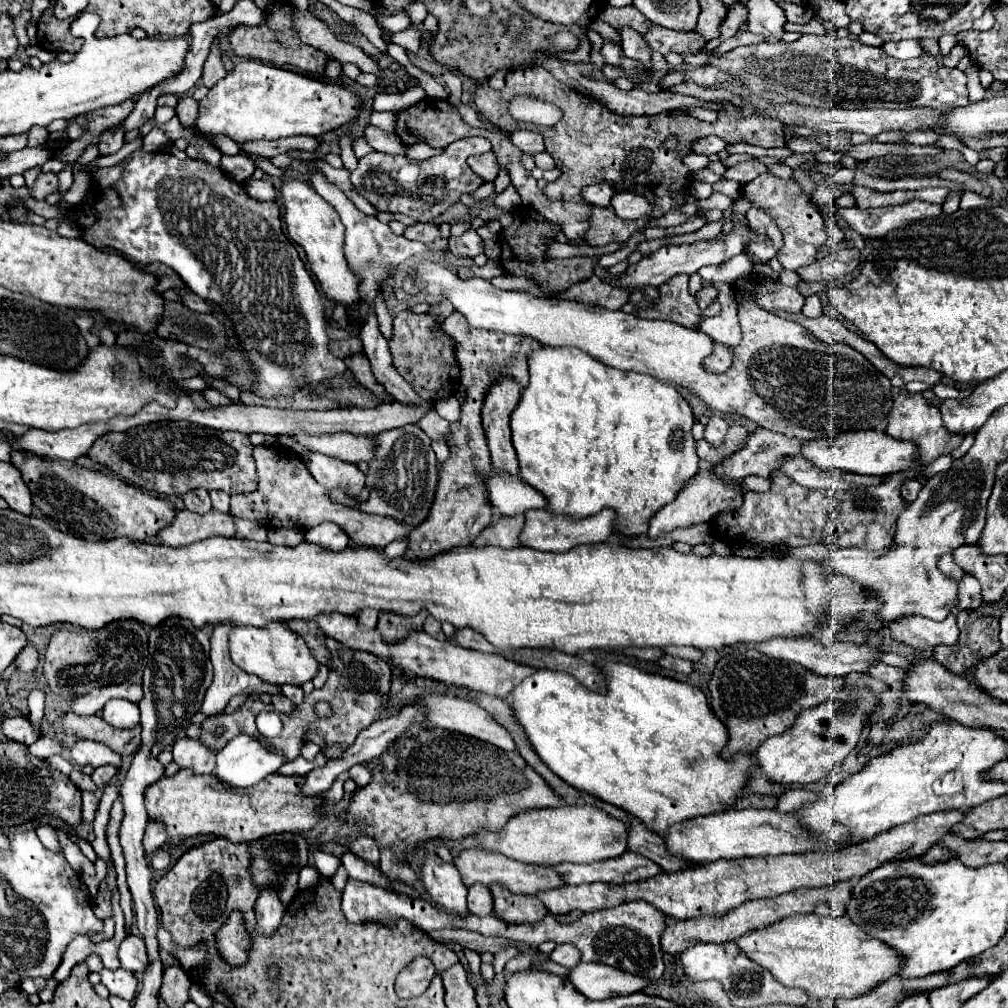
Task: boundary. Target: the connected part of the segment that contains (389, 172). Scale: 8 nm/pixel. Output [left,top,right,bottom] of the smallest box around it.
[351,138,491,222]

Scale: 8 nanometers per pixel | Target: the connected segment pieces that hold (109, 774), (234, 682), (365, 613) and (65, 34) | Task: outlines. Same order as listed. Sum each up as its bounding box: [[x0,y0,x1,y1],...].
[[93,766,117,786],[201,622,281,716],[357,608,377,628],[37,6,83,54]]

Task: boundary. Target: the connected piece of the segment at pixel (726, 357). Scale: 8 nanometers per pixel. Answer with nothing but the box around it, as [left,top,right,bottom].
[703,342,733,374]

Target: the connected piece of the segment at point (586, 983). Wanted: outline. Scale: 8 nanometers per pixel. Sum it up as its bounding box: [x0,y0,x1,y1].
[567,962,647,1000]

